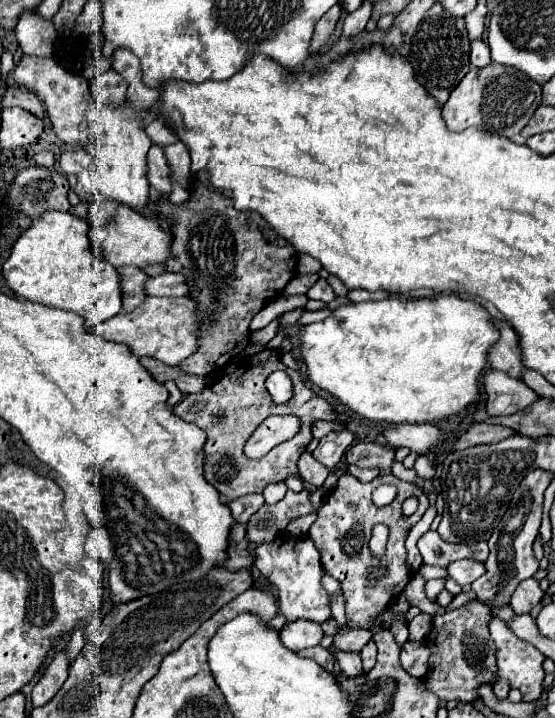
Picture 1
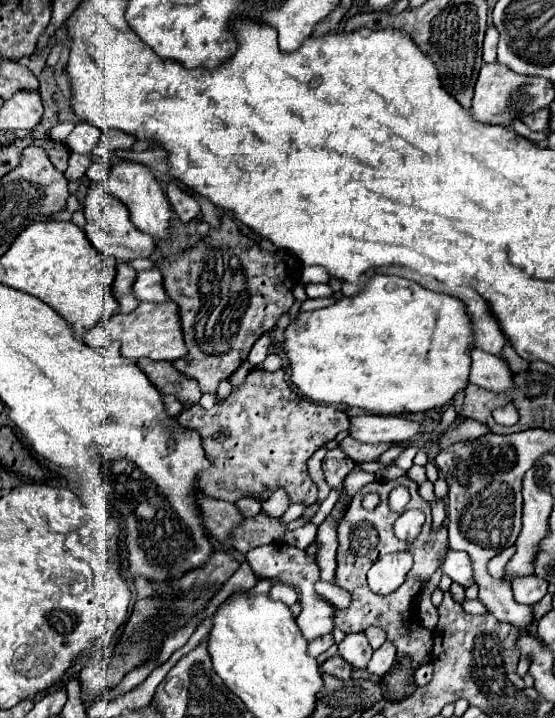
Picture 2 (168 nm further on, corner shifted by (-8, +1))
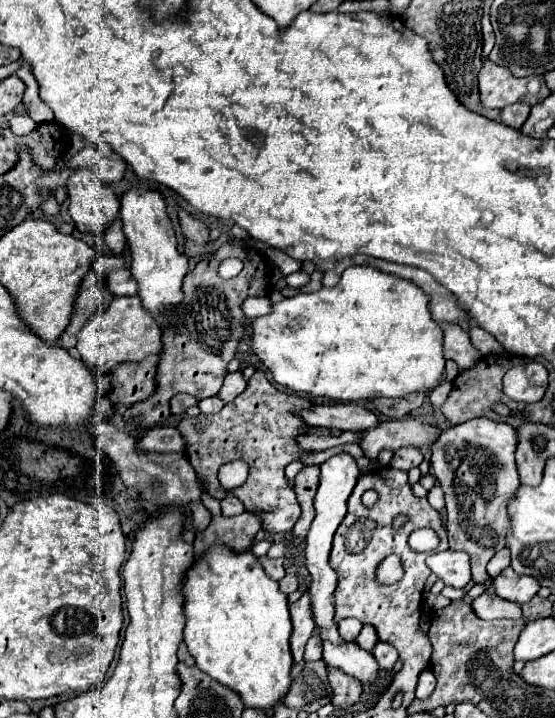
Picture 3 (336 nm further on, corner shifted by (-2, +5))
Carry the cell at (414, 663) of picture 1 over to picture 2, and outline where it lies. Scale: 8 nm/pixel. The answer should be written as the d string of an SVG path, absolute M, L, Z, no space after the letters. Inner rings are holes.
M427 662L427 664L421 664L417 670L415 670L415 682L419 684L419 686L425 686L429 680L431 680L431 664Z

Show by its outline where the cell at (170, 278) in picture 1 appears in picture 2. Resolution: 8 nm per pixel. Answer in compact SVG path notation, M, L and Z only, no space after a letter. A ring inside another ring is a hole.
M157 268L147 270L147 272L137 272L133 290L141 302L167 302L167 300L171 300L167 296L167 290L163 288L163 276L159 274Z

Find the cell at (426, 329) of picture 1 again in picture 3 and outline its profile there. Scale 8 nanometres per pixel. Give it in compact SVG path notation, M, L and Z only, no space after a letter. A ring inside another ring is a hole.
M351 266L341 274L341 280L331 288L319 288L317 292L299 292L291 298L283 298L281 302L273 304L273 312L267 316L251 318L251 334L249 334L249 348L261 364L273 374L273 380L293 392L301 394L313 394L313 396L325 396L333 400L373 400L379 396L387 398L401 398L411 392L427 392L435 388L441 380L441 374L445 370L445 358L443 358L443 332L439 324L429 316L429 298L421 294L421 290L415 284L409 284L407 280L393 280L391 276L385 276L383 272L377 272L369 266Z

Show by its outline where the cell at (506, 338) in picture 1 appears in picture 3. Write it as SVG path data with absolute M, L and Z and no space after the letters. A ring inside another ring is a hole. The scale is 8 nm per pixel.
M355 254L355 256L347 256L347 258L339 260L333 270L325 272L323 286L333 286L337 282L337 278L341 276L341 272L349 266L371 266L371 268L377 268L379 272L413 282L429 296L429 310L431 310L433 320L459 322L465 330L469 330L469 318L465 316L465 312L461 312L461 308L457 308L457 300L453 296L449 296L449 292L445 292L445 288L441 288L441 284L437 284L437 280L433 280L433 276L429 276L429 272L421 272L419 268L405 268L403 264L389 264L385 260L377 260L377 258L371 258L365 254Z

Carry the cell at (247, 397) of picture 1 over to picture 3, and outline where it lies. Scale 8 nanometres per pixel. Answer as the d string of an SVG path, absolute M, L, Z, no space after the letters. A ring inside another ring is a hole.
M255 372L247 384L247 390L239 394L233 402L225 404L219 414L201 414L197 418L185 416L177 430L187 440L185 454L189 456L189 462L193 464L195 472L203 476L207 482L207 490L211 496L221 500L225 496L225 490L221 488L217 480L219 466L231 462L231 460L245 460L249 464L249 478L243 486L235 488L233 494L245 504L247 512L253 512L261 518L261 528L271 534L289 532L295 524L295 520L301 514L299 502L295 498L293 488L289 486L285 478L285 466L293 460L299 460L305 452L297 450L295 436L305 432L309 426L301 422L293 414L293 410L309 408L311 402L307 398L279 392L263 372ZM201 424L203 430L195 430L195 426Z

